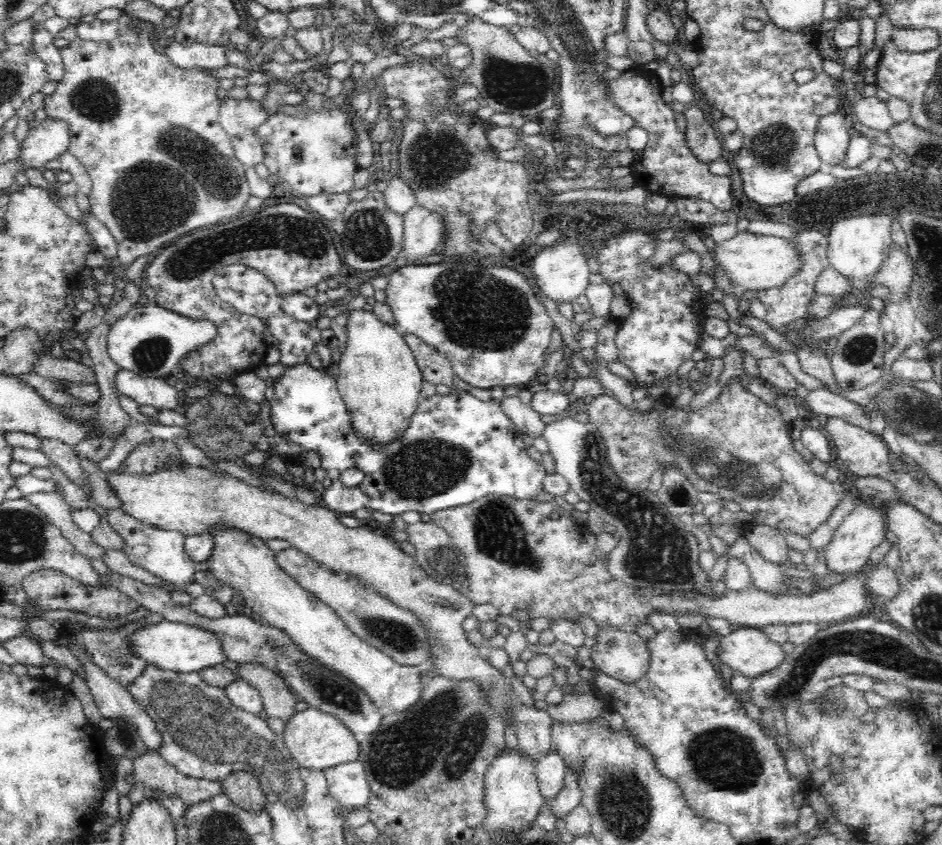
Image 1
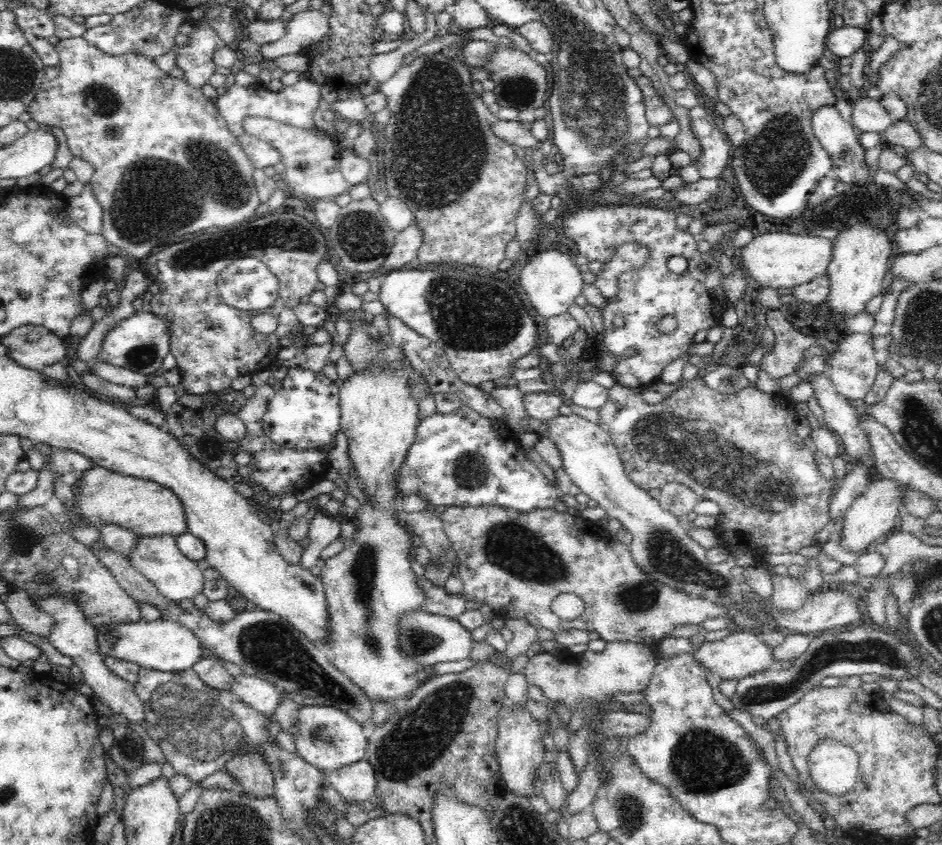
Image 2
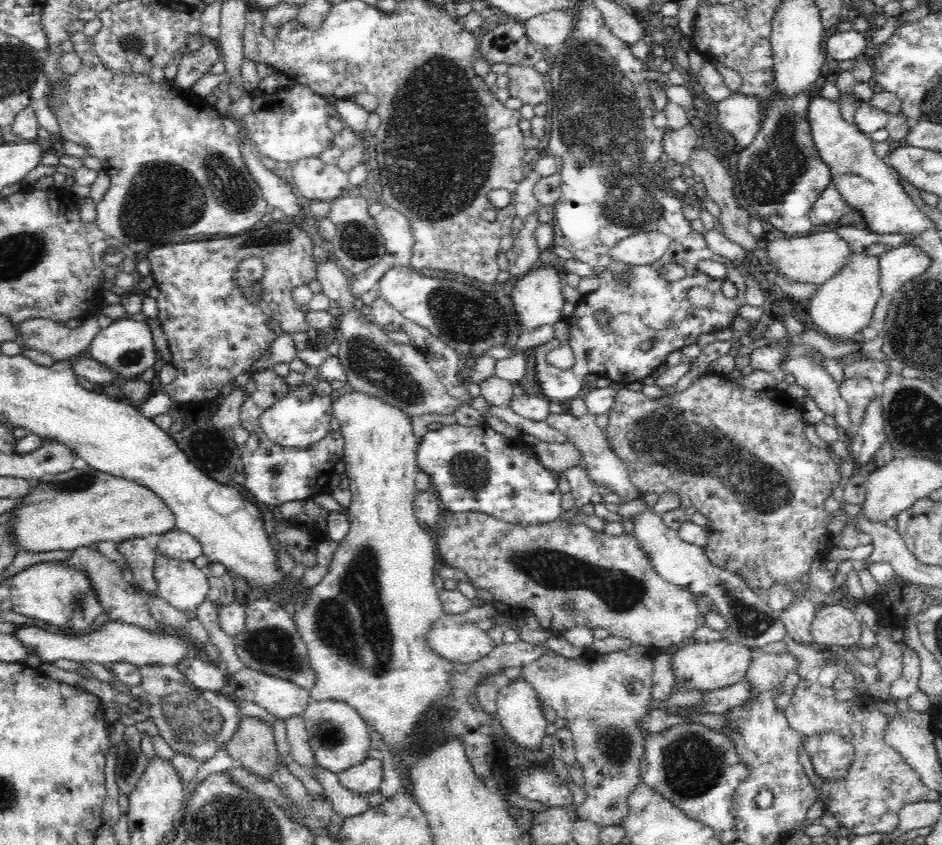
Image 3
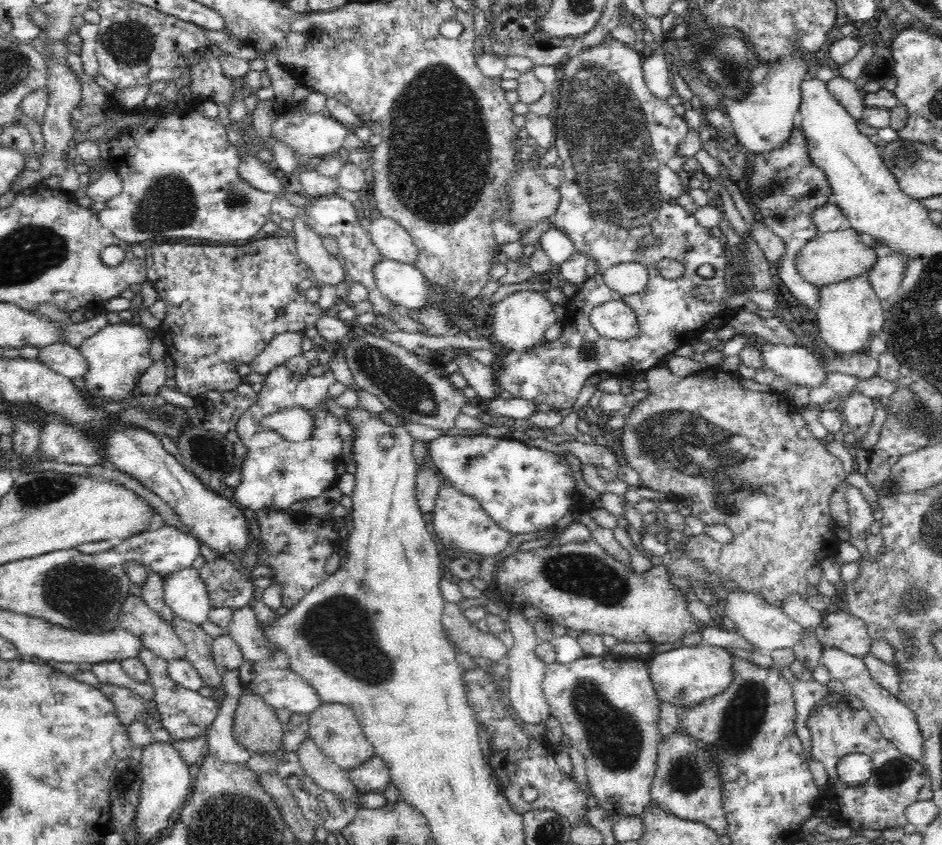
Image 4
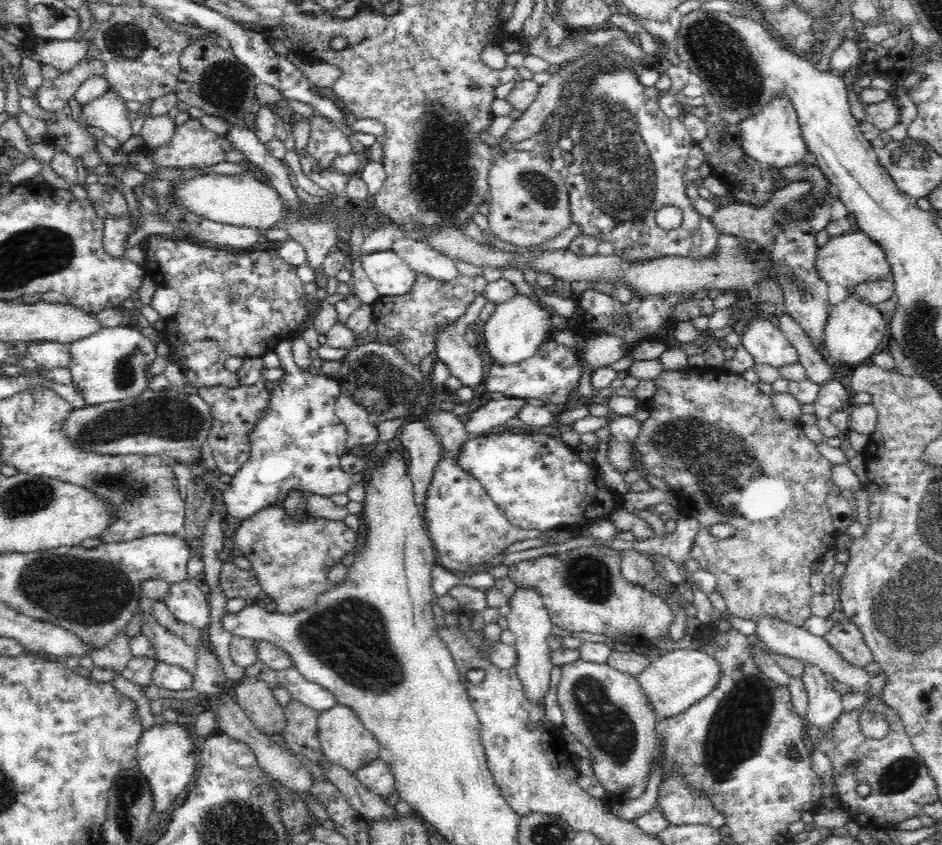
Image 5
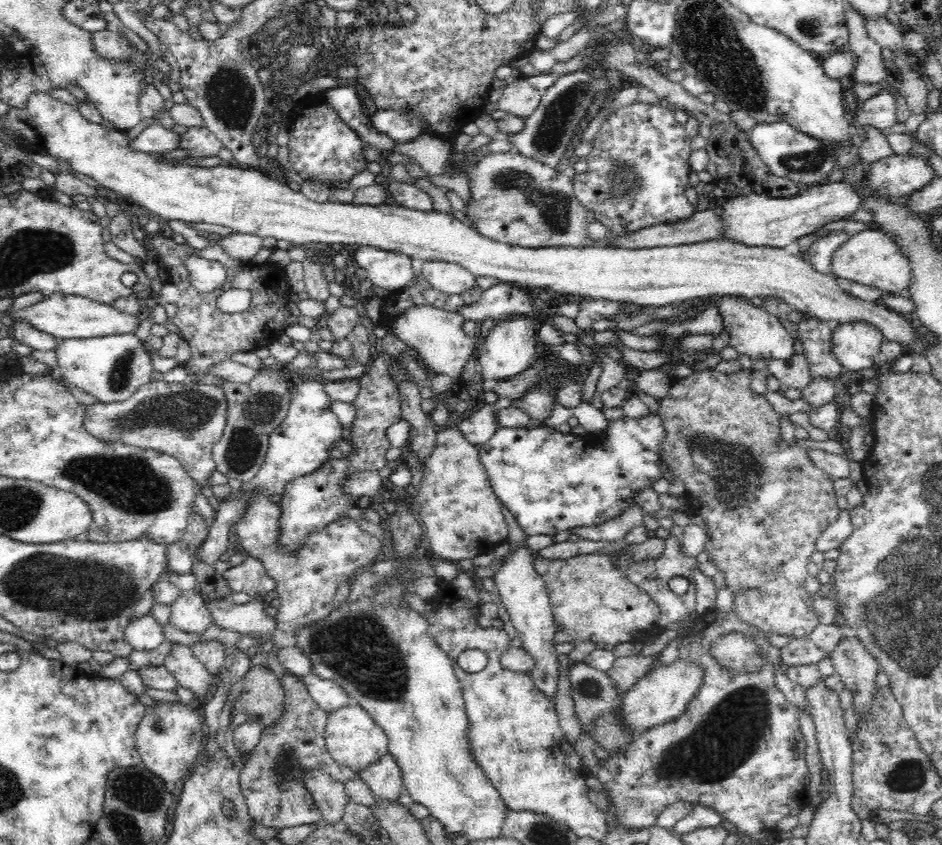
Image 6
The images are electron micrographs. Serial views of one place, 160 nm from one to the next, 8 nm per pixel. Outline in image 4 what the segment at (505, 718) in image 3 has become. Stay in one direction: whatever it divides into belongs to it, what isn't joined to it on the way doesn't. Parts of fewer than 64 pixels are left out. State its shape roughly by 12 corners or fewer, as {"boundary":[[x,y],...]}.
{"boundary":[[521,613],[505,614],[514,644],[509,704],[524,724],[551,715],[541,691],[547,664],[540,639]]}

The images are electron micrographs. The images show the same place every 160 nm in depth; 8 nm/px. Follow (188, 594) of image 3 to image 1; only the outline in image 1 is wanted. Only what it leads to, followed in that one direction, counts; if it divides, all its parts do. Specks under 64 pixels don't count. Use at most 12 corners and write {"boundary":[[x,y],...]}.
{"boundary":[[105,509],[130,563],[180,591],[195,582],[186,535]]}

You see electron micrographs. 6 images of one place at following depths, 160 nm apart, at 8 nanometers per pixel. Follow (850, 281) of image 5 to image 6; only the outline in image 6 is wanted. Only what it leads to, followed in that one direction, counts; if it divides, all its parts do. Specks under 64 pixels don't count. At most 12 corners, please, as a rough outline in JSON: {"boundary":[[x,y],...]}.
{"boundary":[[884,232],[850,235],[831,276],[909,298],[907,258]]}

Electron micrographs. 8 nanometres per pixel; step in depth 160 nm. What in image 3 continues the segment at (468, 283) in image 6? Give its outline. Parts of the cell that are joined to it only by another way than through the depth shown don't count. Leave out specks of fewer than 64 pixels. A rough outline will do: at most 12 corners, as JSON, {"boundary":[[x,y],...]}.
{"boundary":[[389,207],[375,218],[396,266],[410,267],[408,218]]}

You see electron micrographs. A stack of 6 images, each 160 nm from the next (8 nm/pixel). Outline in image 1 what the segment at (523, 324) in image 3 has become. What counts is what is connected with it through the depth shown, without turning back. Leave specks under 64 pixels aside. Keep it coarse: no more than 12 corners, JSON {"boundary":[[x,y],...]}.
{"boundary":[[576,238],[532,259],[535,284],[557,305],[594,280]]}

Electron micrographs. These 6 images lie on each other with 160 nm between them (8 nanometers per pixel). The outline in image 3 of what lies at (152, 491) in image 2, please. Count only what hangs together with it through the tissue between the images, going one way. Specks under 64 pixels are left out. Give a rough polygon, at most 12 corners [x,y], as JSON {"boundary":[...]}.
{"boundary":[[76,457],[30,481],[9,522],[21,550],[166,534],[146,486]]}

